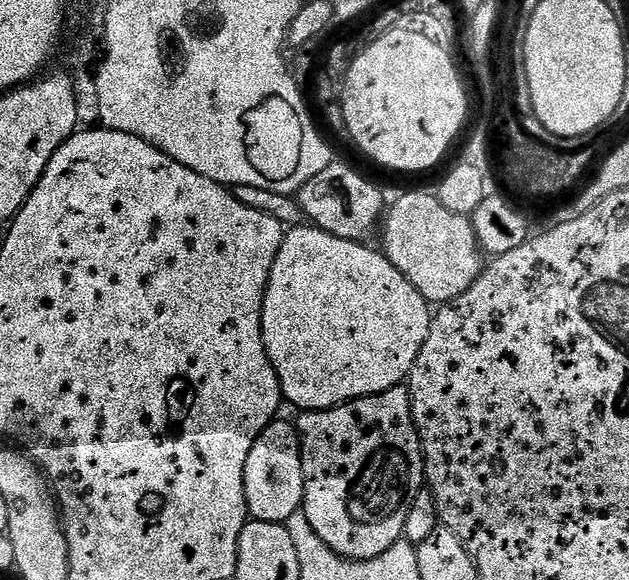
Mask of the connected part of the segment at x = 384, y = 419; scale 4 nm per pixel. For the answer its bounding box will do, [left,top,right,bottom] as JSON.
[298,385,426,561]

